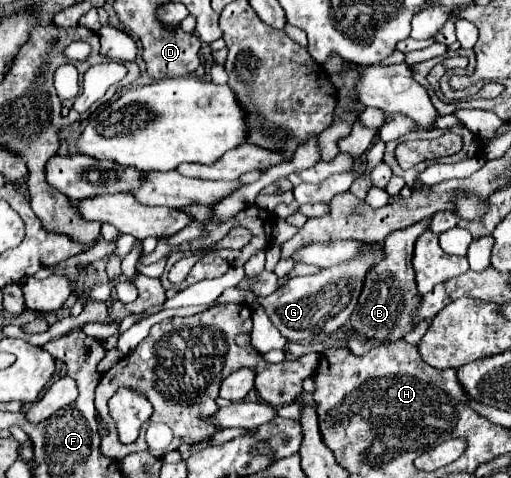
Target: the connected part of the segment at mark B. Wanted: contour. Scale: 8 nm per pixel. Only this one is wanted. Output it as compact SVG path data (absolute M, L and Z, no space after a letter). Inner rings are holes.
M415 223L415 227L407 227L403 231L393 231L387 239L385 239L385 249L387 249L387 257L369 271L367 279L365 279L365 287L363 293L359 297L359 303L353 311L351 317L351 327L361 335L361 337L377 337L383 341L397 341L403 339L415 325L411 323L411 319L407 319L407 315L411 315L411 311L415 311L415 307L419 307L419 299L421 295L417 293L415 287L415 273L413 273L413 247L415 241L419 239L419 235L427 229L427 223Z

